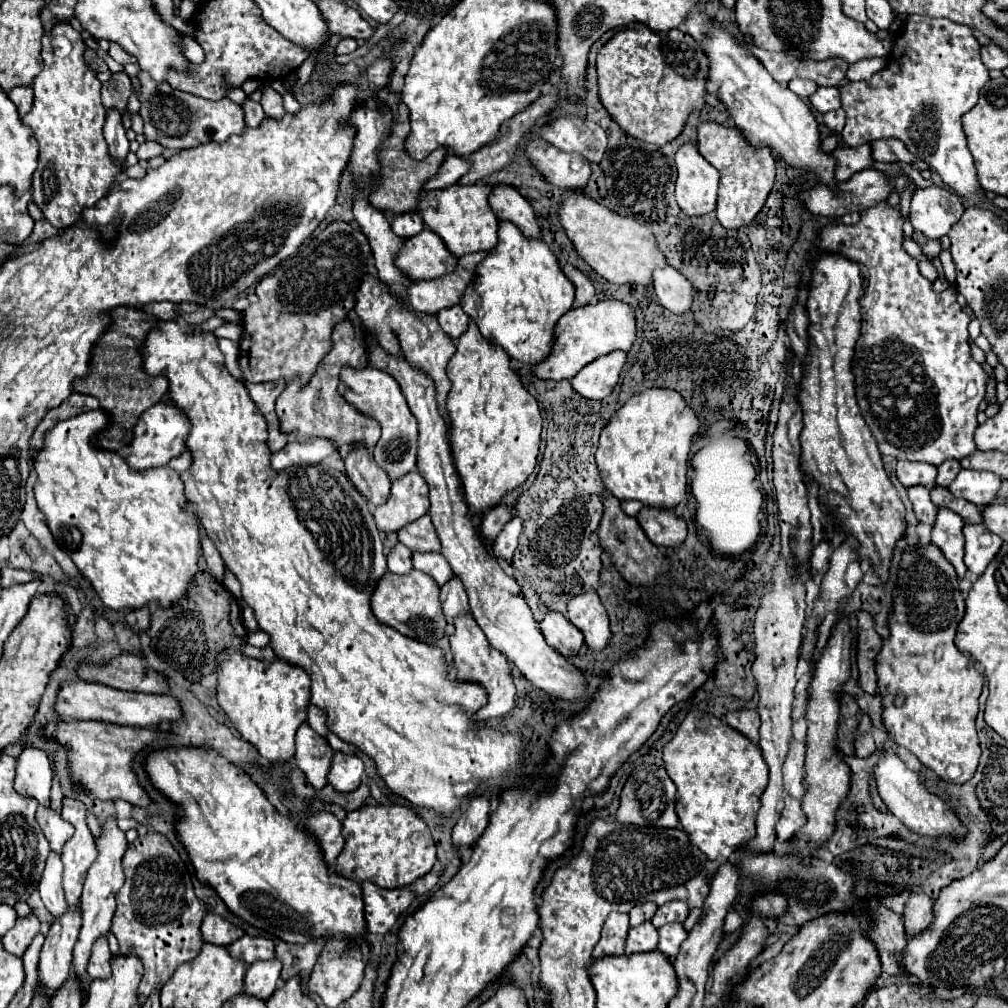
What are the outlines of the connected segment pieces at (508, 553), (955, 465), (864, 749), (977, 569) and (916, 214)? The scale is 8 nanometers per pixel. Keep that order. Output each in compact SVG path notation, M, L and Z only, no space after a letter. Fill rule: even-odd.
M513 517L505 527L503 531L497 535L495 543L493 543L493 553L495 557L499 559L505 559L505 561L511 561L517 545L519 545L519 535L523 531L523 519L521 517Z
M947 459L945 463L941 463L941 467L937 467L937 485L945 485L949 487L949 483L955 479L955 475L961 471L961 463L957 459Z
M863 713L861 721L859 721L859 729L857 729L857 735L855 735L855 755L857 757L869 757L873 751L875 751L875 739L873 739L873 723L871 723L871 717L867 713Z
M981 523L965 525L963 535L965 535L965 565L969 571L981 575L987 569L989 561L999 551L999 547L1003 545L1003 541L991 531L987 531L987 527Z
M933 185L913 193L909 221L927 239L939 239L959 221L963 209L961 199L953 191Z

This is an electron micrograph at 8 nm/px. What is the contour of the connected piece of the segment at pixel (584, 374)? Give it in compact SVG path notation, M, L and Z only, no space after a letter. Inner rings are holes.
M611 351L609 355L601 355L597 361L585 365L581 373L571 379L573 389L585 399L605 399L611 395L613 387L619 383L621 369L627 363L625 351Z

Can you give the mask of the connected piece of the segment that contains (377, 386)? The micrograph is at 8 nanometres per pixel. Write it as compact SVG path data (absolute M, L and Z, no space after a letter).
M375 367L365 369L343 369L341 371L341 385L339 391L343 397L353 403L359 411L369 413L375 417L381 425L381 439L375 445L375 459L385 471L389 471L391 479L397 479L409 471L415 469L415 457L417 457L417 421L413 413L409 411L409 405L399 389L399 383L385 371L379 371Z

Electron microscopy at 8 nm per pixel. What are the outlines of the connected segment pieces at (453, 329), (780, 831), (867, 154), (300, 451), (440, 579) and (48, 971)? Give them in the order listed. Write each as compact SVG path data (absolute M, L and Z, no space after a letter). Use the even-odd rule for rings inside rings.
M455 305L455 307L449 307L449 309L441 309L437 313L437 321L439 321L441 329L451 339L457 339L465 331L465 327L469 323L469 317L467 317L467 313L463 311L461 305Z
M785 797L785 809L781 813L781 819L777 821L777 841L787 843L803 825L807 823L807 817L801 809L801 803L793 797Z
M861 145L861 147L837 147L833 151L833 155L837 155L837 159L839 159L837 181L841 181L841 183L851 179L857 171L871 169L873 163L875 163L869 145Z
M311 439L305 443L291 441L281 451L273 453L271 467L275 471L281 471L281 469L287 469L291 465L301 465L301 463L315 465L315 463L321 463L325 457L335 455L335 453L339 453L337 443L333 443L329 439Z
M413 551L413 569L419 569L427 575L431 575L439 585L443 585L445 581L449 581L451 577L451 567L447 563L447 559L441 553L421 553L421 551Z
M67 907L67 911L51 923L39 959L39 981L47 993L53 995L73 969L73 947L81 931L81 907Z

